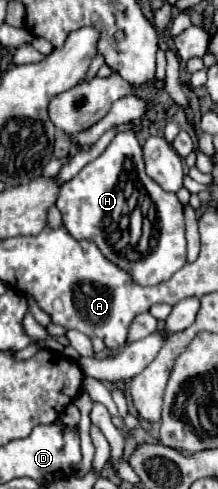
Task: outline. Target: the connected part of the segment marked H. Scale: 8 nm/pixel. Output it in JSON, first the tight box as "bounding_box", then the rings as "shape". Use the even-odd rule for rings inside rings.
{"bounding_box":[56,132,186,286],"shape":[[[120,132],[110,146],[90,164],[86,164],[78,176],[64,182],[56,200],[62,212],[64,228],[76,240],[94,242],[100,252],[118,268],[128,272],[140,286],[156,286],[186,264],[186,228],[184,212],[178,196],[166,192],[144,170],[142,146],[134,132]],[[142,202],[142,238],[134,246],[130,244],[130,214]]]}

